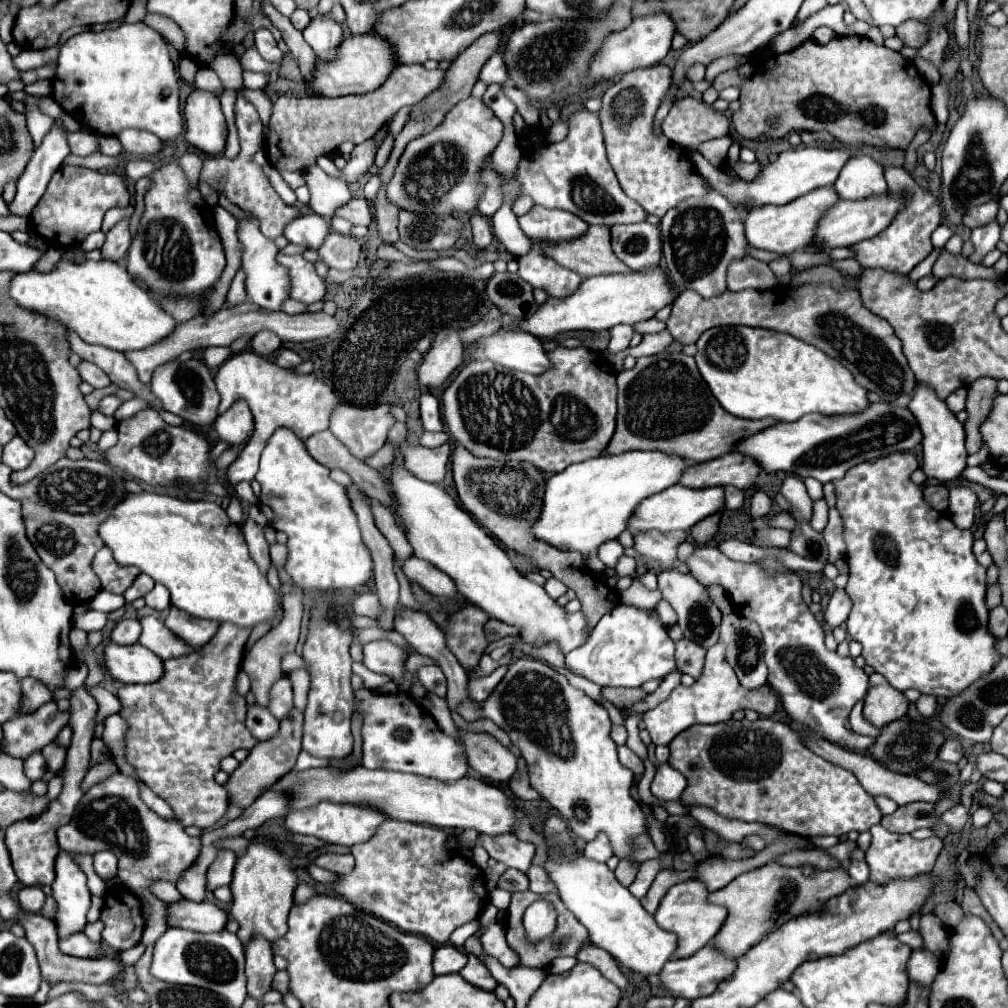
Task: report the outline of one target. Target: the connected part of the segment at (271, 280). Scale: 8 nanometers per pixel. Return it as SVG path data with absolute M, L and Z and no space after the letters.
M239 217L239 241L243 243L241 267L247 275L245 285L247 285L249 299L267 311L277 311L281 307L281 303L289 297L289 275L287 275L285 267L281 267L275 259L279 249L275 247L275 243L271 239L267 239L261 233L257 217L251 217L251 219Z

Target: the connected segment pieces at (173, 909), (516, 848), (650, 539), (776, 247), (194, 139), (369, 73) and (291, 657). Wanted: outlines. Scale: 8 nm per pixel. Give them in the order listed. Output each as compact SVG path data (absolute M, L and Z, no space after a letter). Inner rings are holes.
M183 899L181 903L169 905L169 927L181 927L189 931L213 933L221 931L227 925L227 913L213 903L193 903Z
M479 835L479 843L487 849L487 853L499 861L505 863L511 869L517 869L521 873L527 873L535 855L535 845L519 841L515 835Z
M643 531L641 535L633 535L635 551L647 559L657 561L657 569L673 569L677 561L677 545L685 541L685 531L671 531L669 535L661 535L661 531Z
M819 187L819 189L813 189L811 193L795 199L787 205L781 205L781 207L753 209L745 217L747 241L757 249L773 251L773 253L779 253L779 255L789 255L797 249L803 249L813 241L825 209L833 207L837 201L839 201L839 195L833 187Z
M193 89L185 105L185 139L205 155L221 155L227 141L227 123L219 99L211 91Z
M371 33L371 35L347 37L339 47L339 57L335 63L319 61L317 65L321 67L315 71L315 79L309 83L309 89L315 91L317 95L323 97L363 95L375 91L377 87L381 87L381 83L385 83L389 71L397 67L397 55L395 55L395 45L389 39Z
M295 651L285 653L285 655L281 657L281 663L283 663L283 665L281 665L281 669L283 669L283 673L285 673L285 675L287 675L287 673L291 673L293 669L299 669L299 667L303 667L303 669L305 669L305 667L307 667L305 661L303 661Z

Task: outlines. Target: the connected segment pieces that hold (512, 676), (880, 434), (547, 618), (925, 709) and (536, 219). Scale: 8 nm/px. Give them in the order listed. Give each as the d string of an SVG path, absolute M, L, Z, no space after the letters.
M515 659L509 665L507 675L499 681L499 685L491 691L491 695L485 701L467 701L457 711L465 721L477 721L481 717L491 719L509 735L511 743L519 747L523 759L527 761L531 787L565 817L575 837L583 841L593 841L599 833L605 833L619 859L627 859L633 865L639 865L633 859L631 851L633 837L647 833L645 815L639 803L633 801L629 795L629 789L633 785L633 771L623 767L617 759L617 745L609 737L611 719L605 707L589 699L581 689L571 687L563 675L555 673L545 663Z
M885 401L881 403L871 403L865 411L861 413L851 413L851 415L805 415L799 421L793 423L777 423L765 431L759 431L745 439L745 443L739 443L735 451L741 451L745 455L753 455L761 463L765 471L785 471L793 473L797 477L813 477L821 483L841 479L849 467L865 461L875 461L877 457L885 457L889 453L897 451L909 451L921 443L921 429L917 427L917 419L907 407L895 407Z
M395 463L387 467L387 481L393 487L393 511L405 527L413 555L447 573L457 583L461 597L487 611L493 619L521 627L521 639L533 647L559 641L561 651L569 653L587 641L589 633L585 631L587 621L583 613L567 613L541 585L531 583L517 573L507 553L441 485L427 483L409 473L407 467Z
M921 695L919 701L915 703L917 705L917 711L923 715L924 718L933 717L933 713L937 711L937 699L933 695Z
M535 205L527 215L519 217L519 225L527 237L543 241L567 241L587 231L587 223L577 215L561 209L545 209Z

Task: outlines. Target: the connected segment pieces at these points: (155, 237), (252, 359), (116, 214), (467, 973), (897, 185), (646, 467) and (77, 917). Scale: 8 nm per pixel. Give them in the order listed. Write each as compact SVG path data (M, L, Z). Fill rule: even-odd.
M165 163L155 173L151 173L149 179L153 179L153 187L149 187L145 193L145 213L141 217L139 235L133 239L127 253L127 271L133 275L133 279L145 283L157 293L201 295L221 277L221 271L225 269L223 243L217 235L217 229L211 227L203 215L203 207L207 207L207 203L203 201L199 189L187 181L183 169L177 163Z
M243 351L233 357L229 357L221 369L215 375L217 391L221 397L218 407L218 415L227 411L237 399L245 399L253 411L255 417L255 435L251 437L249 445L243 449L239 459L231 463L229 467L229 481L231 485L239 481L253 481L253 475L257 473L259 467L259 457L261 451L269 439L269 435L277 427L289 427L295 431L295 435L305 441L309 435L317 431L325 431L329 427L329 417L331 411L337 403L335 393L319 381L315 375L295 375L289 369L281 369L277 363L253 353L253 351Z
M127 207L127 209L109 209L109 211L105 213L105 219L103 219L103 227L101 227L101 231L107 233L115 223L119 223L123 217L129 217L131 213L133 213L133 207Z
M469 955L469 963L461 969L459 975L467 979L469 983L473 983L475 987L481 987L485 991L493 991L497 987L497 981L489 973L489 969L475 955Z
M887 167L885 179L887 179L889 191L903 191L903 189L913 191L911 197L907 199L905 209L895 217L895 221L883 233L879 233L877 237L865 239L849 249L855 253L855 259L861 263L861 267L883 267L883 269L907 275L917 263L921 263L933 251L931 233L941 223L941 207L939 207L939 201L931 193L925 193L903 167Z
M627 451L621 455L601 455L573 463L569 469L555 473L551 479L547 479L543 511L537 523L533 525L533 535L561 551L579 551L585 557L589 569L603 573L607 567L597 559L597 547L609 539L617 539L627 529L627 523L633 517L637 505L645 497L651 497L671 485L677 485L689 465L691 463L687 459L679 459L663 451Z
M61 851L55 863L57 877L53 881L53 899L57 903L57 937L67 939L77 931L83 931L87 923L87 911L91 895L87 889L87 877L73 859L73 853Z

